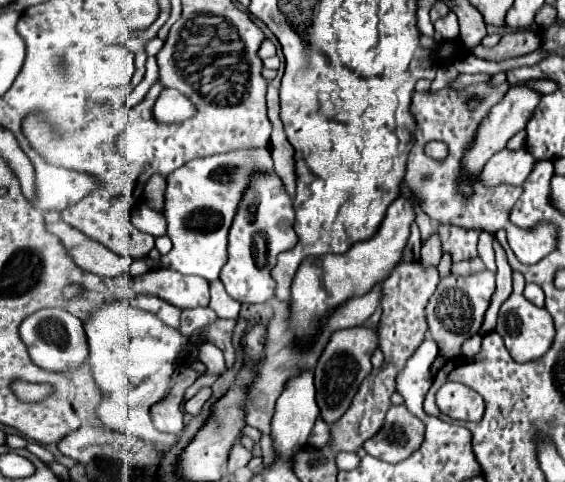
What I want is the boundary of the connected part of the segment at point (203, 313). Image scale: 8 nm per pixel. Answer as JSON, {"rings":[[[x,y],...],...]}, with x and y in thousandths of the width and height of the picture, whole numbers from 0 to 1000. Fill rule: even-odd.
{"rings":[[[349,637],[324,645],[320,654],[320,691],[342,691],[345,683],[363,683],[366,674],[381,670],[388,658],[370,637]]]}

